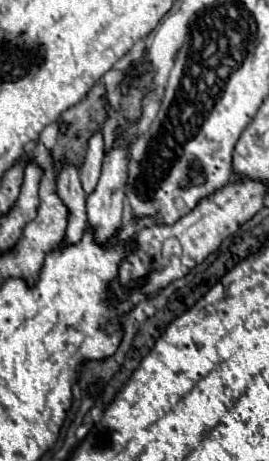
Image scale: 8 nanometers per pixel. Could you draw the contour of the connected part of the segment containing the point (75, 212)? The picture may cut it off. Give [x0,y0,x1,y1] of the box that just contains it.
[58,166,86,244]

